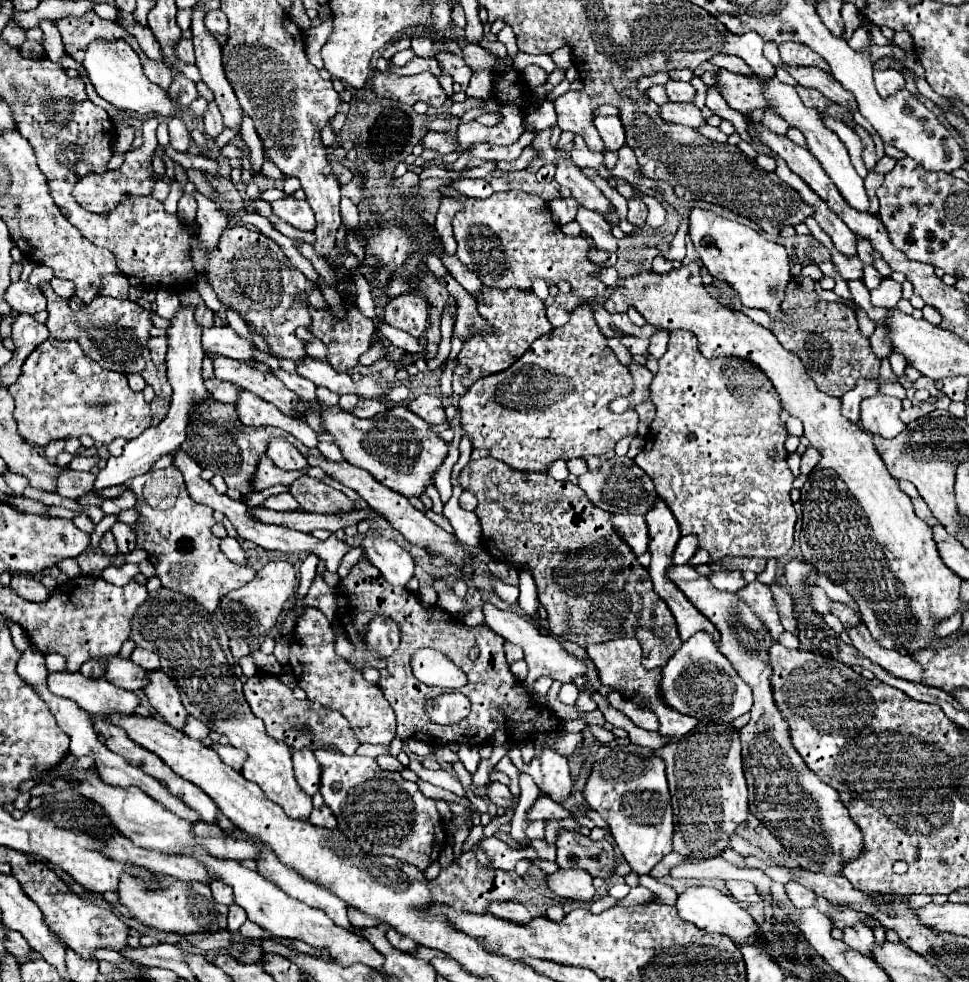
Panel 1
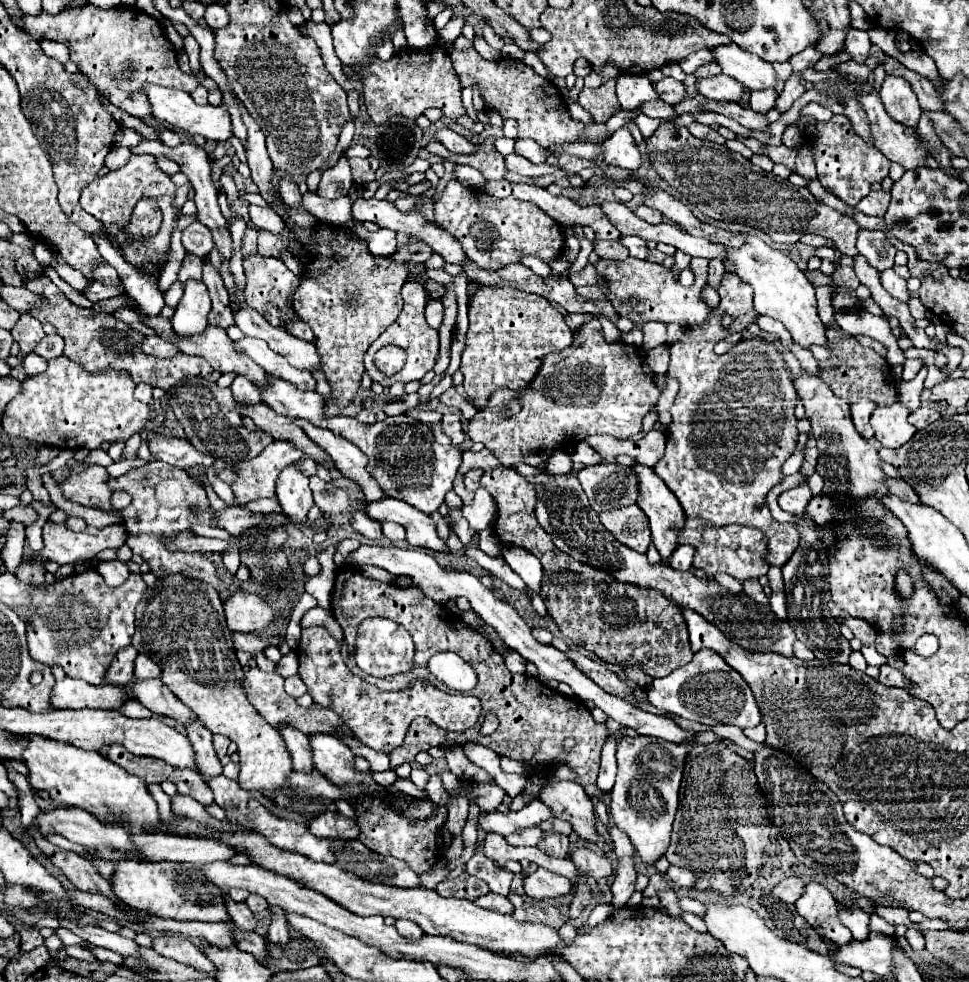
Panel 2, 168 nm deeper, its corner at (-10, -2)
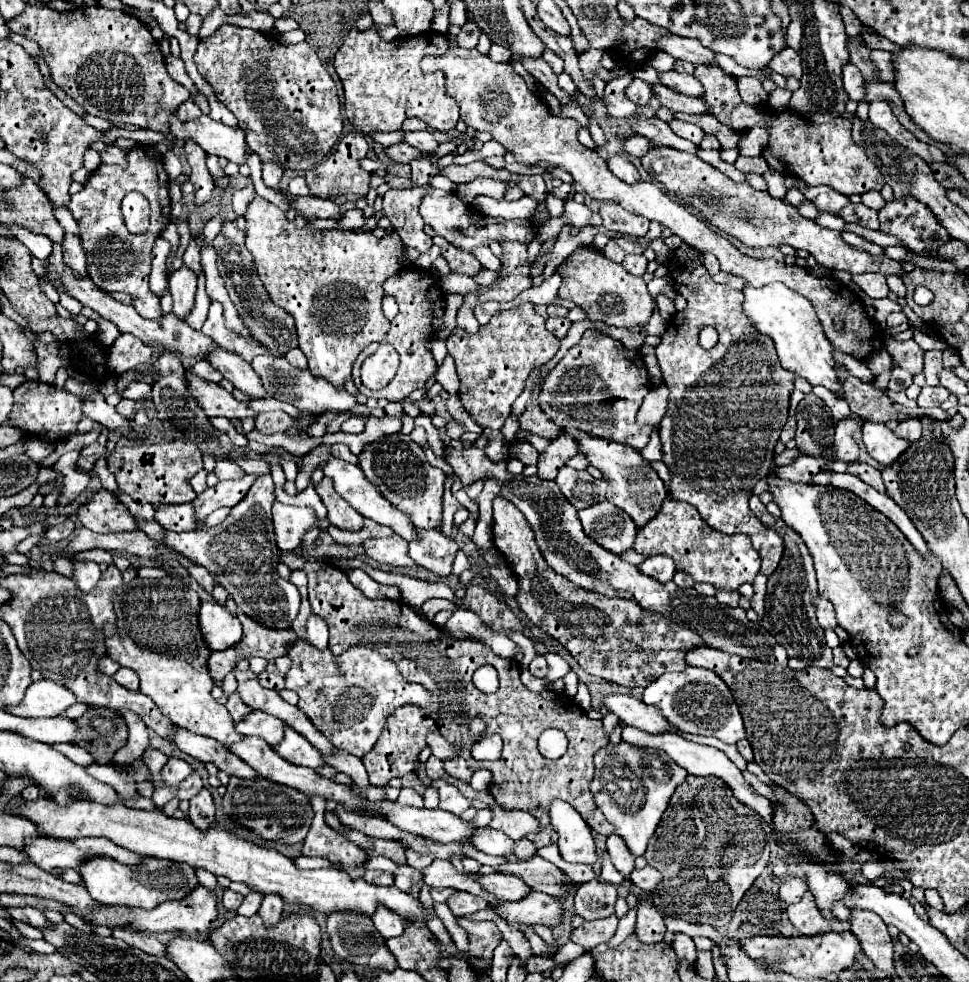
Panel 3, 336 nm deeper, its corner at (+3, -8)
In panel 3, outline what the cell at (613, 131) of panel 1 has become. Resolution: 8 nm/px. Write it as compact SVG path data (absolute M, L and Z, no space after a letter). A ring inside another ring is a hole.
M609 155L607 159L607 167L613 175L617 175L621 181L625 183L635 183L639 181L639 171L637 167L623 155Z

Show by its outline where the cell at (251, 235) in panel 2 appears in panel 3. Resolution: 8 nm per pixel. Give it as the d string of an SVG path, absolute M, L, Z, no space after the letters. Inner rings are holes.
M223 227L223 231L215 239L215 247L217 247L217 253L219 253L219 259L217 259L219 271L221 271L221 277L225 279L227 291L229 291L241 319L251 329L255 339L259 339L259 343L263 343L271 351L279 351L281 355L285 355L289 349L295 349L297 347L297 333L295 333L293 317L285 309L271 303L269 293L265 291L265 287L263 287L263 283L257 277L257 271L253 267L253 257L245 249L243 231L241 231L241 235L235 235L233 229Z

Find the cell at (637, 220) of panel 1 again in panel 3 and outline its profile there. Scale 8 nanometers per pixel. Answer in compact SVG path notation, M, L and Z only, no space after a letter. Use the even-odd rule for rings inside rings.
M617 203L603 205L599 209L599 213L603 217L603 227L607 227L611 231L629 233L629 235L637 235L637 237L643 237L649 231L649 219L641 219L641 215L633 215Z

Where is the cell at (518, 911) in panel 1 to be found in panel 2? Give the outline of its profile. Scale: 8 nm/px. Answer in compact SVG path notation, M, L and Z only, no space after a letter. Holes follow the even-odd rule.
M486 893L486 895L478 897L474 903L480 905L482 909L490 909L496 913L512 913L514 911L514 905L504 895L498 895L498 893Z

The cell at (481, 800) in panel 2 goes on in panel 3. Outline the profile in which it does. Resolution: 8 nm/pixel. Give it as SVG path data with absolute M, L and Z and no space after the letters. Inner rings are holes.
M439 779L439 781L433 781L433 787L437 787L437 791L439 791L439 799L441 799L439 809L461 815L465 809L471 807L471 799L461 795L461 791L455 785Z

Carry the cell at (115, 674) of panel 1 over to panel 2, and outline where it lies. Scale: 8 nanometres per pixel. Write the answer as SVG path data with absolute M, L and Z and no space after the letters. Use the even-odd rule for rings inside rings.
M160 679L134 681L132 691L134 691L136 699L144 707L148 707L152 713L170 717L170 719L178 721L182 727L186 727L188 723L198 719L196 713L192 709L188 709L182 701L178 701L174 697L174 693L170 693L170 689L166 689L166 685L162 685Z

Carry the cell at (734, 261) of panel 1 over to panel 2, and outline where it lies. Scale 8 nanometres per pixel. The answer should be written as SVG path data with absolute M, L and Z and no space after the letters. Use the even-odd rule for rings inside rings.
M744 235L744 237L746 245L742 249L728 247L726 271L736 273L738 277L742 277L742 281L752 285L754 309L760 315L768 315L780 321L790 331L792 341L804 349L810 349L810 345L828 345L826 327L816 313L814 287L806 279L806 275L796 267L796 263L786 253L768 247L760 237L756 235ZM756 257L760 257L760 261L756 261Z

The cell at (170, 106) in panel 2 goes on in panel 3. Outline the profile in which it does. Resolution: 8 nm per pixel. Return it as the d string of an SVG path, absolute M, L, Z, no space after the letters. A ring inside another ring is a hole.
M173 113L169 115L169 131L173 137L181 141L195 141L207 155L225 157L233 163L245 163L245 153L249 151L245 143L245 135L241 129L227 127L209 115L199 115L191 121L179 121Z

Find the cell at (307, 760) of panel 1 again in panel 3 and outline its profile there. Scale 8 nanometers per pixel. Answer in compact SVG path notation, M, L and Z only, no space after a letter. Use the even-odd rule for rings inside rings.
M257 711L257 713L251 713L249 717L245 717L243 721L239 721L235 729L241 735L257 735L265 743L269 743L269 747L275 747L283 739L285 723L275 715Z

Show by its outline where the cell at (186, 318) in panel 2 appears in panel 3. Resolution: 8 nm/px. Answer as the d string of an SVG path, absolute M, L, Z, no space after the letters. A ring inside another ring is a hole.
M187 267L173 271L173 275L169 277L169 293L173 297L171 313L177 319L185 321L185 317L191 313L195 305L195 289L197 289L197 277Z

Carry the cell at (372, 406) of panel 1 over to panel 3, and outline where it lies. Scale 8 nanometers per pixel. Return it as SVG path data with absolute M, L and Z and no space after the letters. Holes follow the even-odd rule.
M349 417L341 427L341 431L345 431L345 433L361 433L363 429L365 429L363 417Z

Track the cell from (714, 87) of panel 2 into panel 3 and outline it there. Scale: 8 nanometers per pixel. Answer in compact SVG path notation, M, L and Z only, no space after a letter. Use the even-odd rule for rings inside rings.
M677 71L661 73L661 83L667 85L669 89L683 93L683 95L689 95L689 97L701 97L703 95L701 83L693 75L687 75L687 73L677 73Z

